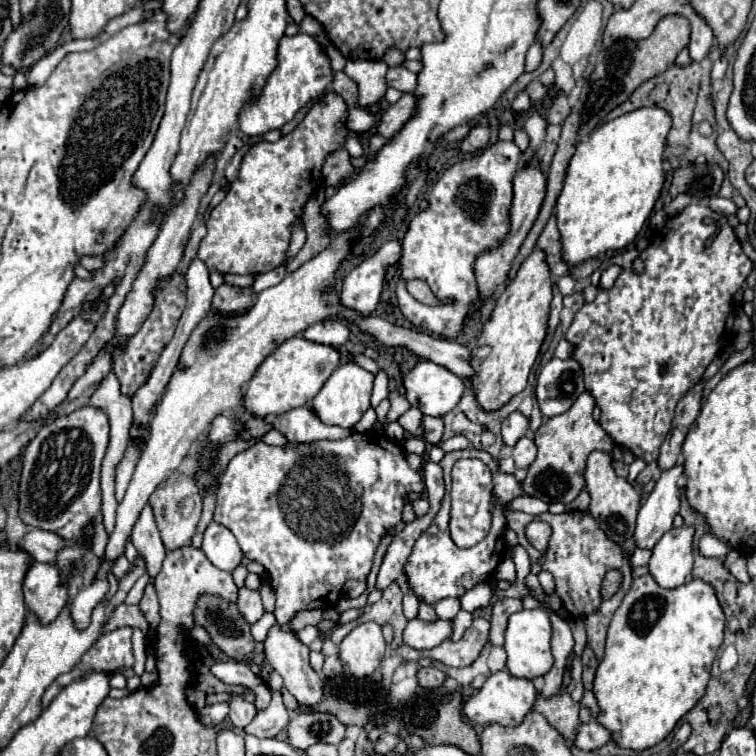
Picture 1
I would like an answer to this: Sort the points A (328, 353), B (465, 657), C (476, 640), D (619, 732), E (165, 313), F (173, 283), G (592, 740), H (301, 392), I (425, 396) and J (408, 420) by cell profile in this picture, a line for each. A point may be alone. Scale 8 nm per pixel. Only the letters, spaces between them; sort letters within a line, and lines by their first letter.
A H
B C
D
E F
G
I
J

